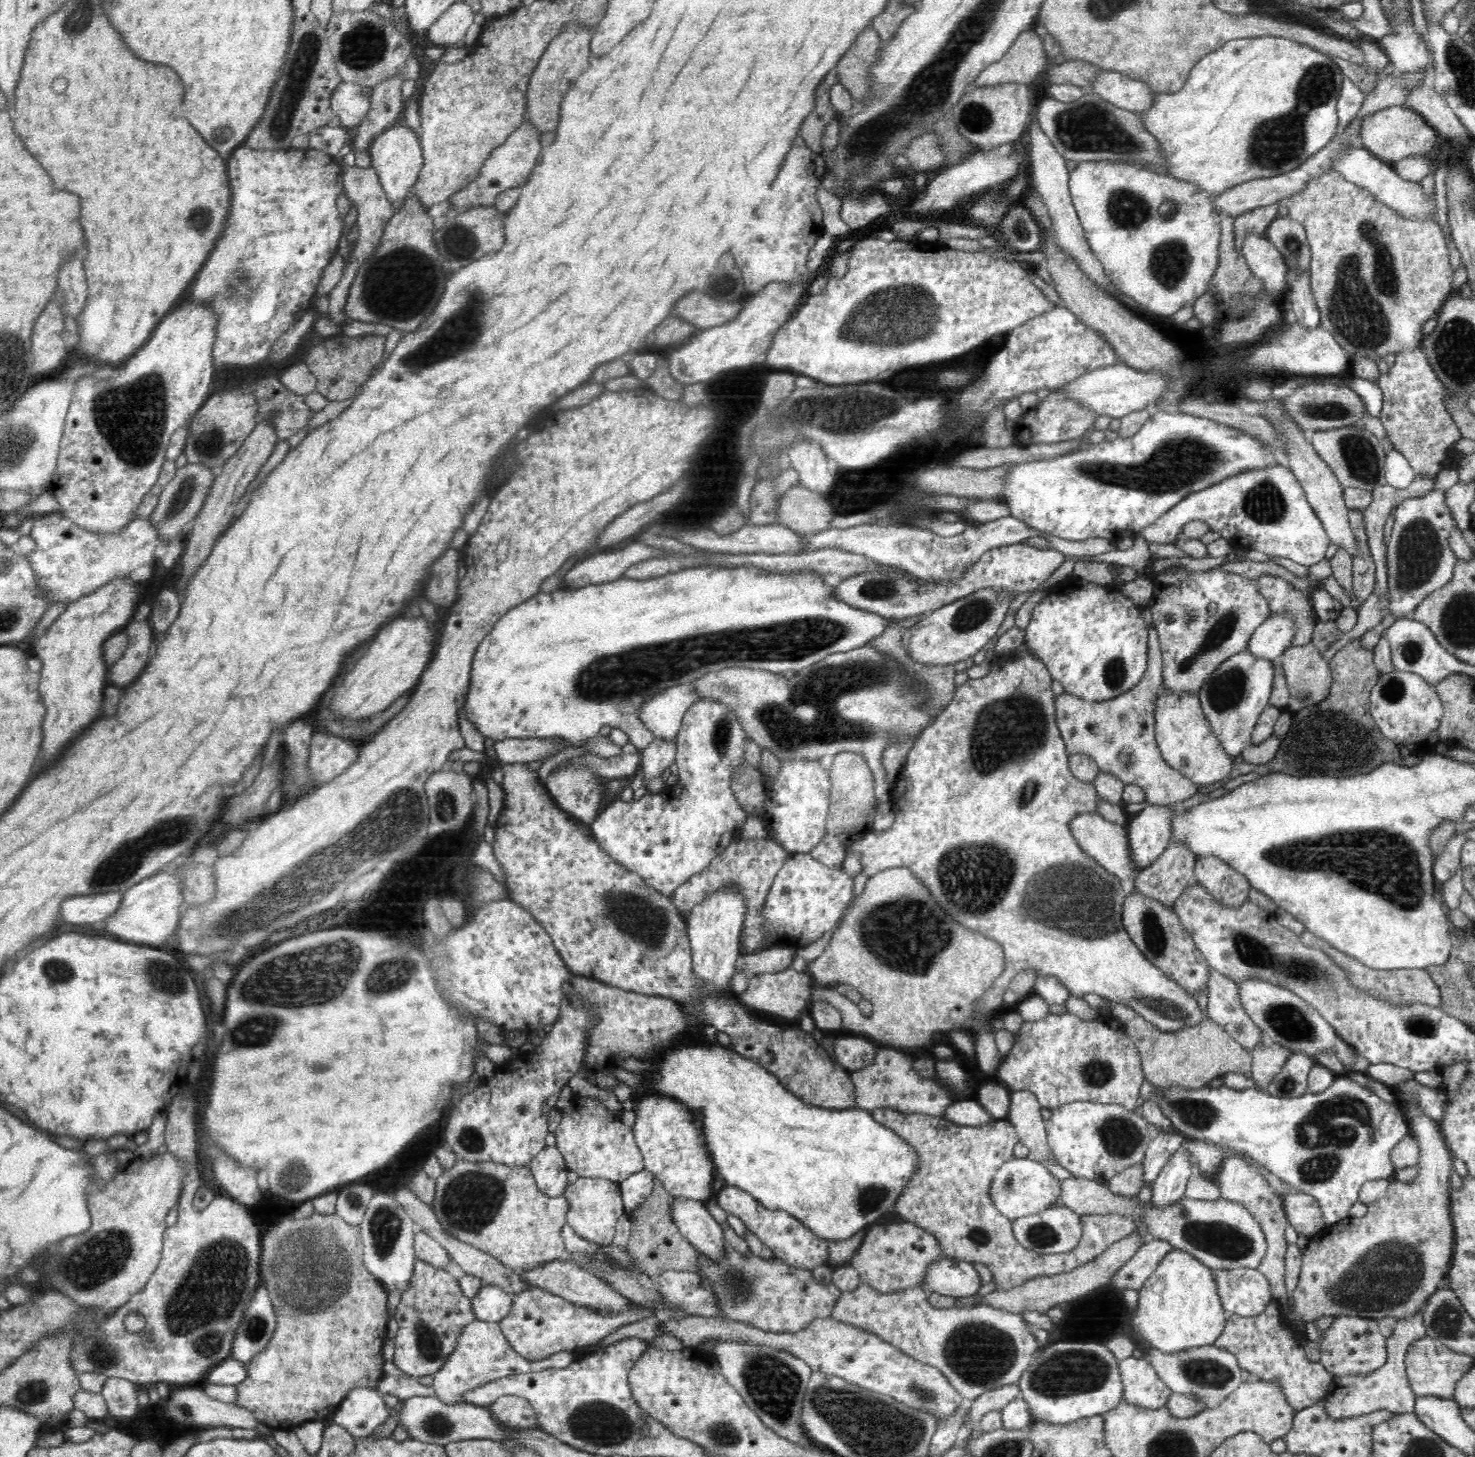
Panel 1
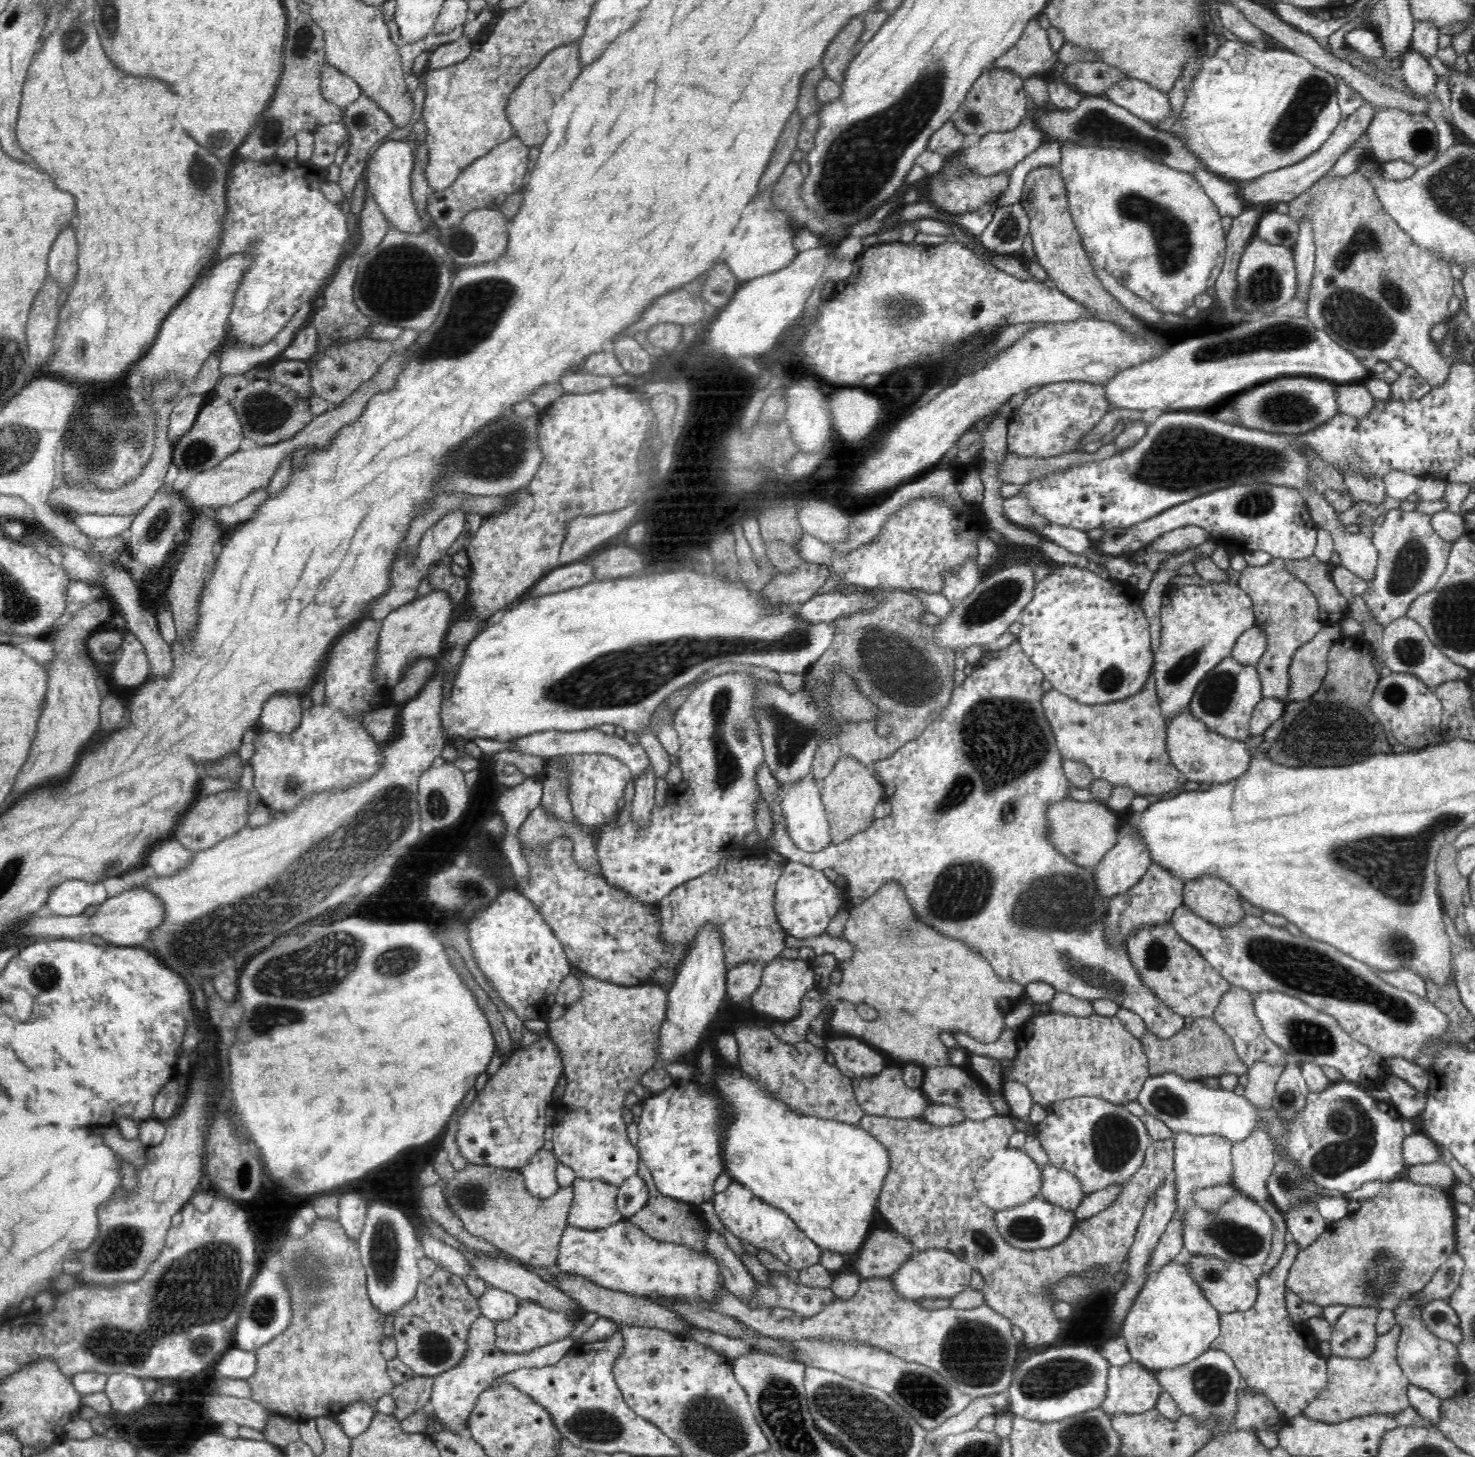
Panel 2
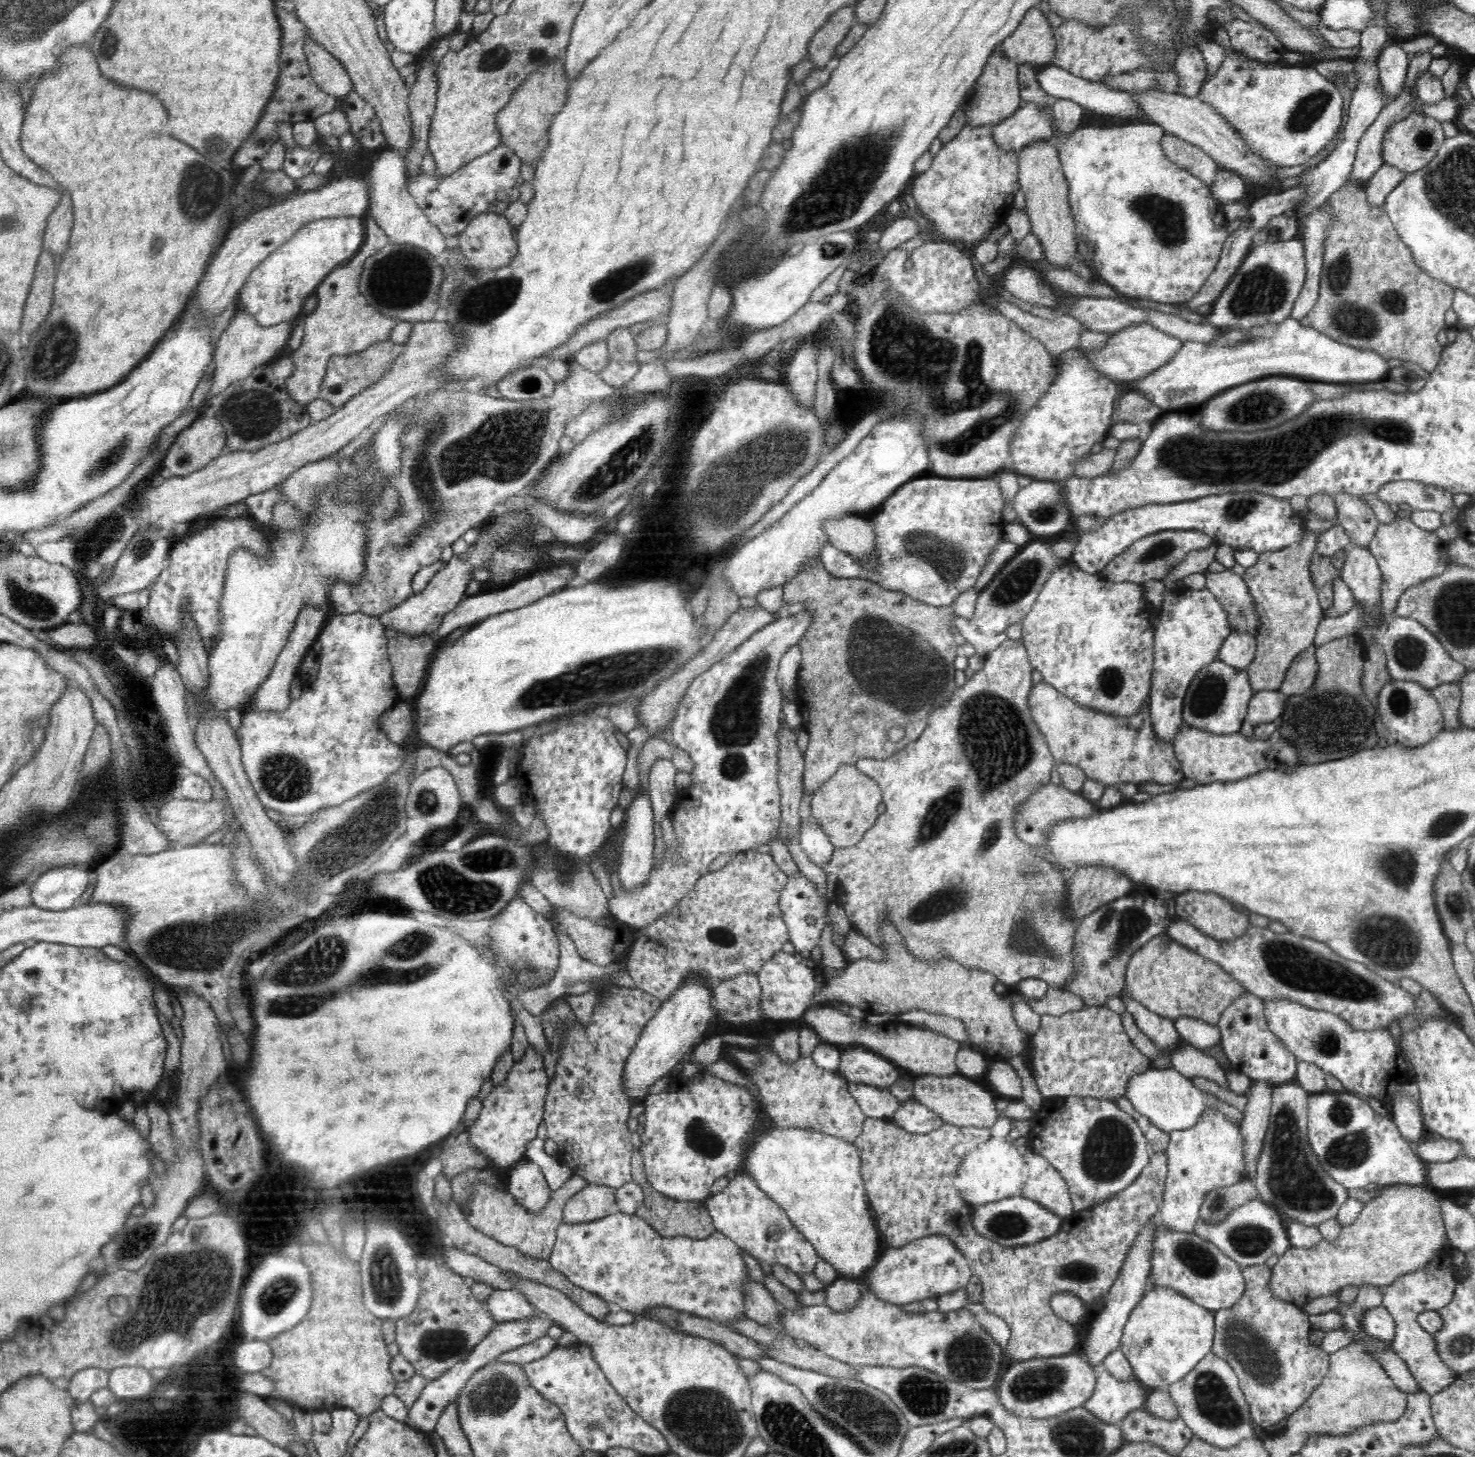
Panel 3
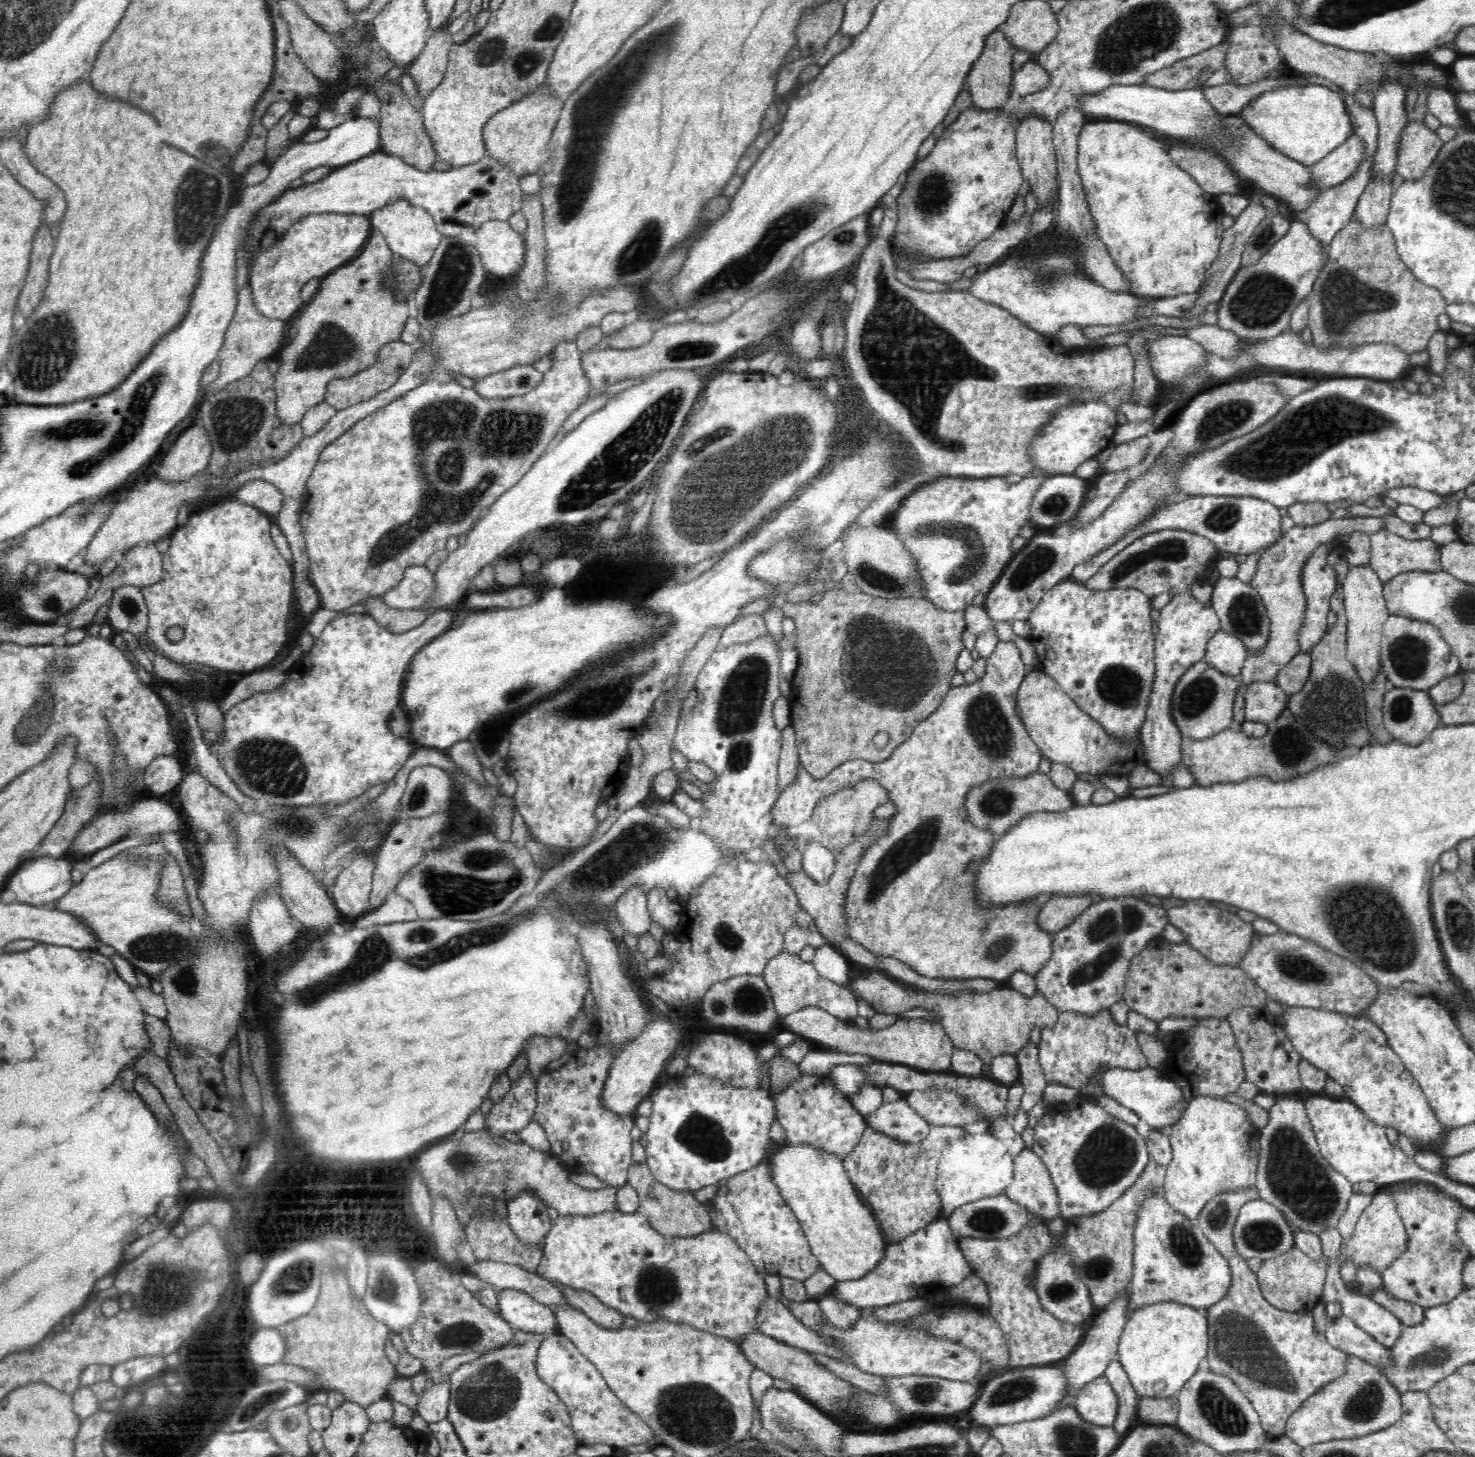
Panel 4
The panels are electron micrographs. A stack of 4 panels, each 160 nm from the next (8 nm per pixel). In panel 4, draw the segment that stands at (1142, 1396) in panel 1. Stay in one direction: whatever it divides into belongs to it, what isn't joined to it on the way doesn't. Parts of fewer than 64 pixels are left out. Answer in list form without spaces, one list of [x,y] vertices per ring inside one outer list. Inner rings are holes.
[[[1104,1375],[1086,1384],[1074,1398],[1072,1405],[1084,1421],[1102,1427],[1116,1422],[1118,1397]]]

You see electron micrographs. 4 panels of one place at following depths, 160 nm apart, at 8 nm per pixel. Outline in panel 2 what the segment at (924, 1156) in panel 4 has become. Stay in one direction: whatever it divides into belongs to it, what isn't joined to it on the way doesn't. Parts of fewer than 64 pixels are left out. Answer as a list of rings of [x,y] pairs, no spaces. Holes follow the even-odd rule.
[[[865,1114],[859,1126],[868,1134],[872,1134],[874,1138],[878,1138],[891,1158],[889,1173],[877,1198],[878,1212],[884,1216],[890,1228],[910,1238],[911,1245],[916,1251],[946,1249],[971,1265],[981,1280],[979,1289],[984,1293],[983,1304],[1009,1318],[1014,1326],[1018,1326],[1024,1332],[1023,1346],[1028,1348],[1053,1344],[1061,1335],[1061,1319],[1053,1311],[1054,1295],[1048,1295],[1050,1294],[1048,1289],[1052,1288],[1056,1282],[1064,1280],[1070,1274],[1076,1272],[1080,1274],[1082,1270],[1105,1268],[1107,1275],[1098,1288],[1113,1287],[1114,1276],[1120,1270],[1122,1262],[1126,1260],[1129,1248],[1134,1242],[1146,1202],[1173,1172],[1175,1134],[1172,1138],[1152,1142],[1153,1144],[1146,1150],[1144,1164],[1124,1184],[1122,1192],[1109,1207],[1090,1218],[1078,1221],[1069,1237],[1059,1245],[1037,1251],[1027,1251],[1010,1246],[1002,1238],[993,1221],[995,1210],[990,1209],[980,1200],[979,1193],[974,1188],[976,1174],[983,1164],[993,1156],[996,1150],[1011,1147],[1009,1140],[1013,1139],[1015,1128],[1010,1116],[997,1114],[986,1120],[964,1119],[955,1125],[934,1126],[919,1117],[898,1119]]]

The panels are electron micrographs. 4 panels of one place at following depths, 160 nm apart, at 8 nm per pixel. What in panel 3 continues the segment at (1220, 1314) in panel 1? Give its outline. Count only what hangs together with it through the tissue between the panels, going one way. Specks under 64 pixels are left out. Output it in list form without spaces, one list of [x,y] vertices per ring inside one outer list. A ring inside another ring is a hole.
[[[1152,1286],[1148,1287],[1142,1300],[1139,1300],[1138,1306],[1134,1308],[1132,1314],[1129,1316],[1124,1328],[1123,1334],[1120,1342],[1120,1351],[1126,1356],[1126,1359],[1130,1362],[1133,1369],[1133,1377],[1144,1385],[1146,1388],[1154,1389],[1167,1389],[1170,1384],[1174,1382],[1179,1382],[1182,1378],[1185,1378],[1188,1373],[1192,1372],[1194,1368],[1205,1358],[1206,1355],[1211,1354],[1213,1346],[1213,1338],[1215,1333],[1215,1320],[1214,1313],[1203,1306],[1196,1304],[1191,1301],[1191,1298],[1186,1298],[1177,1292],[1174,1292],[1171,1288],[1166,1288],[1165,1286]]]

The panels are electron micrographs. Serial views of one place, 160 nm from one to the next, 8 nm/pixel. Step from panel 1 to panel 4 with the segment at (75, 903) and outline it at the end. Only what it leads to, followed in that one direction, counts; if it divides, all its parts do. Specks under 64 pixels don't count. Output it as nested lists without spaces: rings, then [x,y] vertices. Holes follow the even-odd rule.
[[[38,857],[25,861],[14,873],[10,874],[5,888],[12,890],[20,903],[50,906],[58,902],[74,884],[71,880],[72,867],[73,864],[65,858]]]

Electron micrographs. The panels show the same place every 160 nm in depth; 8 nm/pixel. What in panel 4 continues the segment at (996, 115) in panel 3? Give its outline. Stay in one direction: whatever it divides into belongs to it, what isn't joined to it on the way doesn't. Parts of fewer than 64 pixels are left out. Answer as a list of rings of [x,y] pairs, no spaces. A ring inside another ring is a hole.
[[[994,29],[986,37],[986,46],[977,61],[973,62],[969,73],[966,75],[965,84],[974,106],[978,109],[992,110],[1006,107],[1005,102],[1009,98],[1011,78],[1013,77],[1013,54],[1015,48],[1007,40],[1002,29]]]

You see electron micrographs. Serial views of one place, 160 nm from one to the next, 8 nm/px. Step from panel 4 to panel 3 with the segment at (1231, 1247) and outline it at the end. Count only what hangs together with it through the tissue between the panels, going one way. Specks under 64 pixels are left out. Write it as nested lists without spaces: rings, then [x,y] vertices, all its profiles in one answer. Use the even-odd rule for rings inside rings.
[[[1248,1178],[1232,1186],[1210,1190],[1200,1206],[1199,1219],[1205,1220],[1206,1224],[1218,1224],[1226,1220],[1234,1208],[1254,1198],[1259,1198],[1258,1189],[1255,1181],[1250,1181]]]

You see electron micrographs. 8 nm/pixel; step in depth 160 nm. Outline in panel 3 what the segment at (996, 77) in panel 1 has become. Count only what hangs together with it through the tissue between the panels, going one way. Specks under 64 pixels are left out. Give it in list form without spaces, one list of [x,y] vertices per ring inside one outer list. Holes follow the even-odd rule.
[[[1038,7],[1026,11],[1016,30],[998,45],[997,50],[1016,64],[1049,64],[1056,52],[1053,28]]]

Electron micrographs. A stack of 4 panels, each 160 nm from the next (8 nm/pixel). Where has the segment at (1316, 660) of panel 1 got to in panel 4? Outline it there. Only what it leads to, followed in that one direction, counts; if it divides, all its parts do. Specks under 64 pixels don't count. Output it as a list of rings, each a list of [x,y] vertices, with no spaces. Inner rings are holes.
[[[1298,653],[1280,668],[1274,682],[1288,695],[1300,692],[1311,672],[1311,653]]]

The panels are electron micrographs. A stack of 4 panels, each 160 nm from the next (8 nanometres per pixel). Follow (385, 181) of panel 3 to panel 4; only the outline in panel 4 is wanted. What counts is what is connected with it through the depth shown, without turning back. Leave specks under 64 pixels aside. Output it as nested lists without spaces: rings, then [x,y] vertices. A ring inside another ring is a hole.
[[[398,198],[369,215],[372,228],[380,230],[394,256],[401,256],[418,266],[426,266],[440,244],[443,235],[435,226],[430,213],[422,207],[412,206],[407,200]]]

